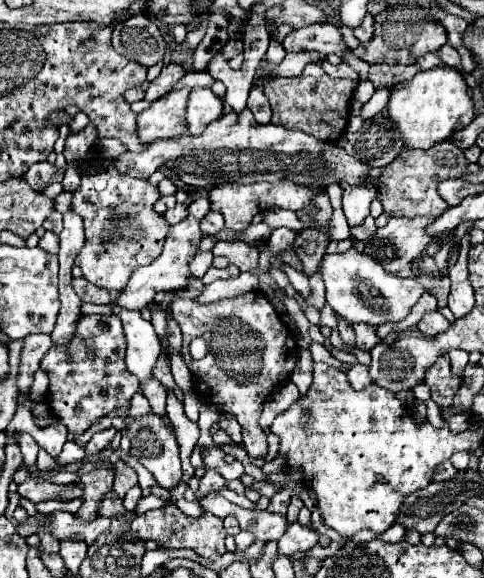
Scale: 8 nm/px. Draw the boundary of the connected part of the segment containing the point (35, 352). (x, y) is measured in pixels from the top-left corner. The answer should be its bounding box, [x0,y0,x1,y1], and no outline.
[17,334,53,408]

